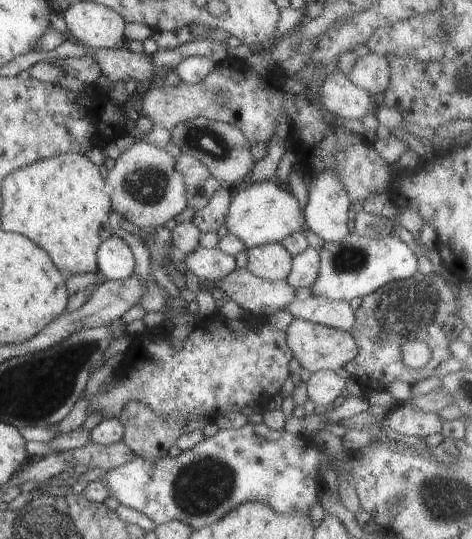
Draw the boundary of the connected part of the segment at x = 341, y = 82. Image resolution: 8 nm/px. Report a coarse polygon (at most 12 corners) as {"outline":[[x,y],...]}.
{"outline":[[335,70],[321,84],[321,104],[348,120],[376,112],[369,92]]}

